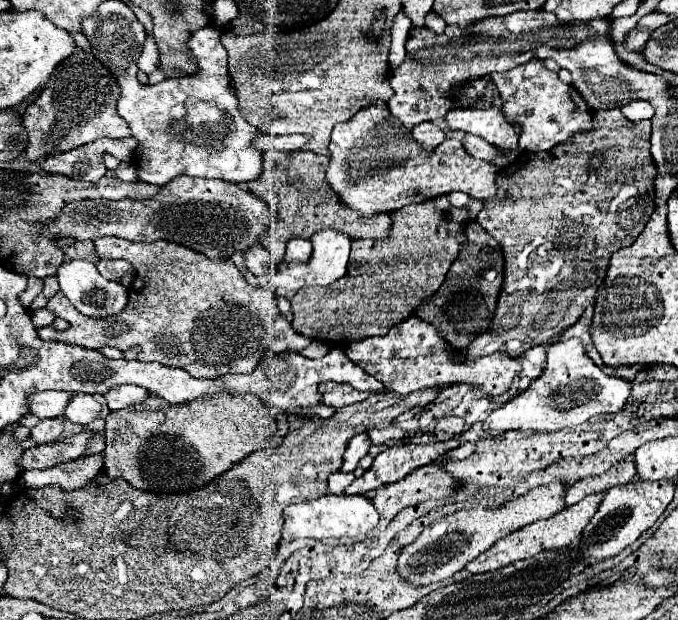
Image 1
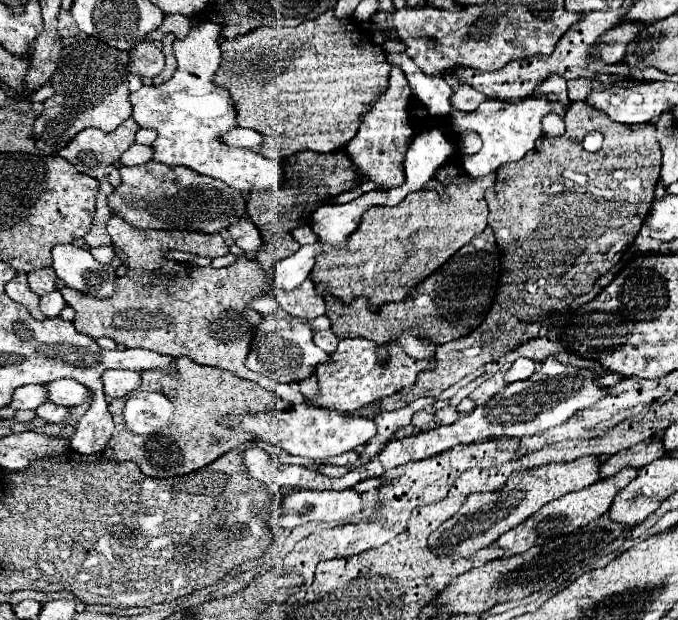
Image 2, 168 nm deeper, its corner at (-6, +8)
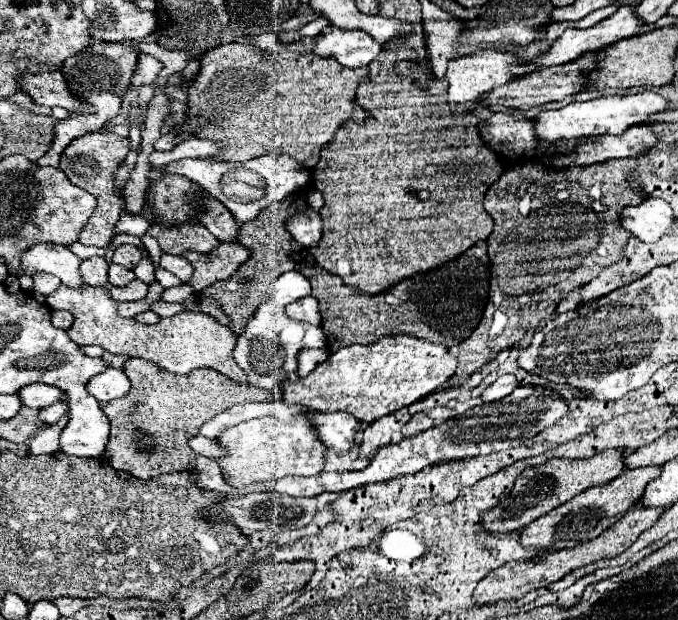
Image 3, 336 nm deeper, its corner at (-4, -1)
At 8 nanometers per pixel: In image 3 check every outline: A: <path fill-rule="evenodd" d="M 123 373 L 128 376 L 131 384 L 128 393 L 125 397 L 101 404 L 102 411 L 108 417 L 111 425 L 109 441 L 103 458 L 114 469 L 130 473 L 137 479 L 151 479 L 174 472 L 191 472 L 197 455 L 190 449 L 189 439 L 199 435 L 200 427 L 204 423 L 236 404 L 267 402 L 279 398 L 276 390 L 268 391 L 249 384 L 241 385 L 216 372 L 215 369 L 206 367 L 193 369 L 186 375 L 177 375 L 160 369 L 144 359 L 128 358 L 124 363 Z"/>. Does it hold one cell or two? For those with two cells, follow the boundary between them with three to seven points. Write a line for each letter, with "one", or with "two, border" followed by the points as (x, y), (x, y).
A: one

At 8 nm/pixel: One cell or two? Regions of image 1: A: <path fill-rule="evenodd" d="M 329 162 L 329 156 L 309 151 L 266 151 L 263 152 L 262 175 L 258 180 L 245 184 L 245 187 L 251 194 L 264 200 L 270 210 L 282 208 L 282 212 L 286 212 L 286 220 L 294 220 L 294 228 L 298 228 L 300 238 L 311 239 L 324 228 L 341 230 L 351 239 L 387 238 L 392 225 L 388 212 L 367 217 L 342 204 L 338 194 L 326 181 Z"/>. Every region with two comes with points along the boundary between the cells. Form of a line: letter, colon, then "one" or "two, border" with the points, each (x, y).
A: one

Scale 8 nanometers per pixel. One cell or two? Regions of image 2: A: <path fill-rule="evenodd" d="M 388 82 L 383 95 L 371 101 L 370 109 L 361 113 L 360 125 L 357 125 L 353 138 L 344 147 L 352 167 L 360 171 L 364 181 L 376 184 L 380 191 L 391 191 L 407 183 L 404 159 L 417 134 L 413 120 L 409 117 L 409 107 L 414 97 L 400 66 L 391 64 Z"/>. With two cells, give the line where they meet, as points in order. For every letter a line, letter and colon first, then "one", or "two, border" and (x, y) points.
A: one

